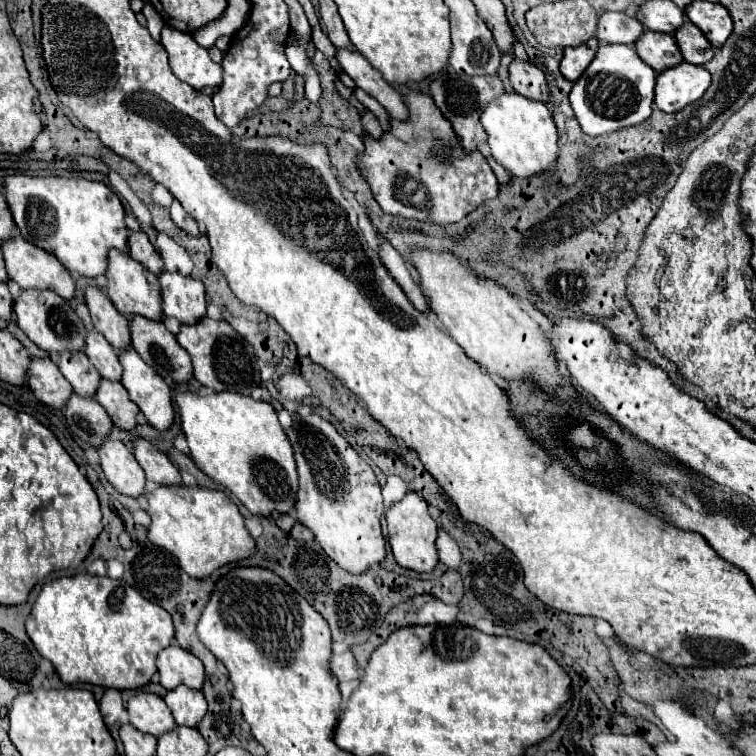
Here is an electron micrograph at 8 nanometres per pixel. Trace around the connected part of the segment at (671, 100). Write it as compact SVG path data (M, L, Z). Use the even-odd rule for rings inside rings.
M683 61L657 75L655 105L665 113L677 113L679 109L701 99L709 85L711 75L705 67Z

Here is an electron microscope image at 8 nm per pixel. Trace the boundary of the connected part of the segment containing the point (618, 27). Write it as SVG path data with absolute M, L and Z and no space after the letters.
M603 13L599 17L599 27L597 27L597 39L603 43L627 43L633 45L645 27L635 19L627 17L625 13Z

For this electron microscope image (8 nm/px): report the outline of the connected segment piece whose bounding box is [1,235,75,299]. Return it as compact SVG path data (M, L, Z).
M15 235L7 241L3 241L1 251L3 251L9 279L19 283L21 289L49 289L49 291L55 291L57 295L61 295L63 299L71 299L75 295L75 283L73 283L69 271L57 261L57 257L53 257L51 253L25 241L21 235Z

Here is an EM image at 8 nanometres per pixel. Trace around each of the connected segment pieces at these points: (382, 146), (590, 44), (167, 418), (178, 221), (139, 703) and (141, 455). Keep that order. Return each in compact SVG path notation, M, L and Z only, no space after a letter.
M409 87L407 95L403 95L403 101L409 107L409 117L405 121L397 121L389 117L391 129L385 131L379 139L365 133L363 151L357 155L357 169L361 177L369 183L379 207L391 215L447 225L467 217L483 201L495 199L499 191L495 173L491 171L491 167L487 165L485 157L479 151L465 153L465 149L461 149L461 139L457 137L449 121L441 115L435 101L413 87Z
M593 37L583 45L577 47L567 47L565 49L565 57L561 61L561 73L565 79L569 81L577 81L581 77L581 73L589 67L589 63L595 59L599 41Z
M133 347L119 351L119 363L123 367L121 385L129 391L145 415L145 419L159 431L169 429L173 423L171 389L165 381L137 355Z
M173 201L173 205L171 205L171 219L175 221L175 225L179 227L179 229L183 229L185 233L189 233L189 235L201 235L199 233L199 227L197 227L197 223L183 211L183 207L181 207L181 203L179 201Z
M137 693L127 701L127 713L129 723L137 727L143 733L159 737L165 731L171 731L175 727L175 721L169 713L169 707L165 705L163 697L155 693Z
M135 437L133 455L137 463L143 467L147 481L153 481L157 485L179 485L181 483L177 467L169 461L169 457L163 451L153 447L147 439Z

